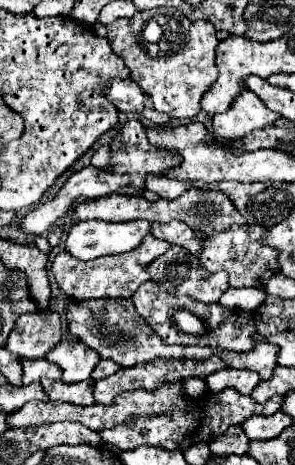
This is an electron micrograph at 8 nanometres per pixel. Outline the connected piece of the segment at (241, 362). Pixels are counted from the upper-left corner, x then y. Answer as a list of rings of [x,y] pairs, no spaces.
[[[260,342],[248,354],[228,354],[228,350],[220,350],[220,358],[226,362],[228,368],[254,370],[262,376],[262,380],[272,378],[272,372],[276,368],[276,354],[278,350],[270,342]]]

